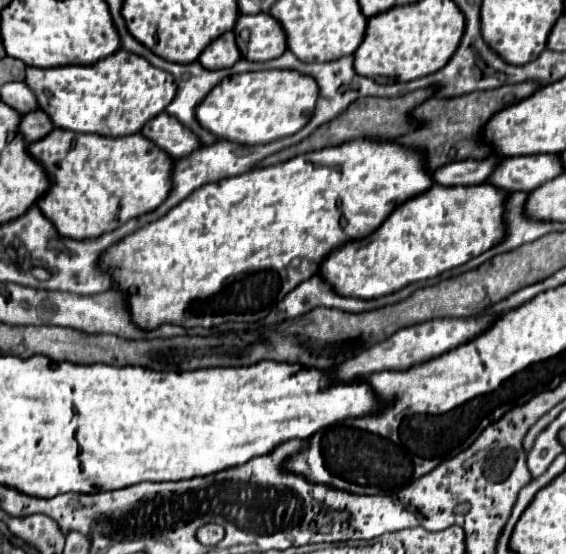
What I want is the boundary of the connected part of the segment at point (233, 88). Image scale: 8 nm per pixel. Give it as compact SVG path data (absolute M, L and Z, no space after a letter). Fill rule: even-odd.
M271 69L237 73L225 77L197 107L199 123L213 135L235 141L241 145L261 145L275 139L295 135L309 123L313 107L317 105L319 91L311 75L301 75L299 71Z

